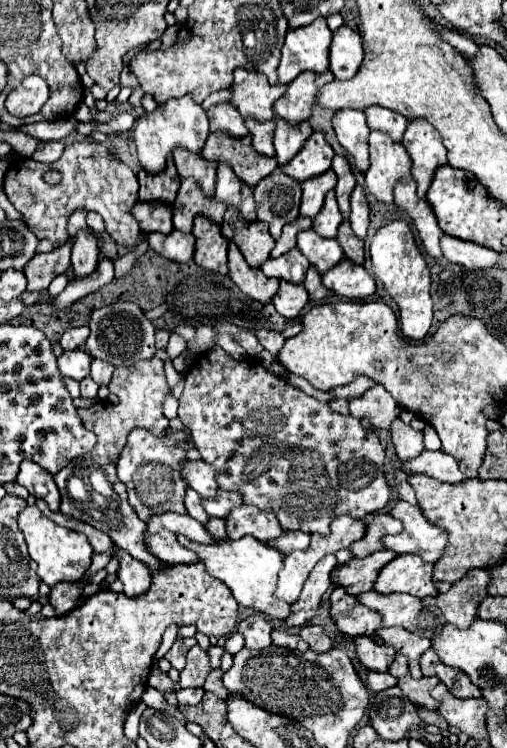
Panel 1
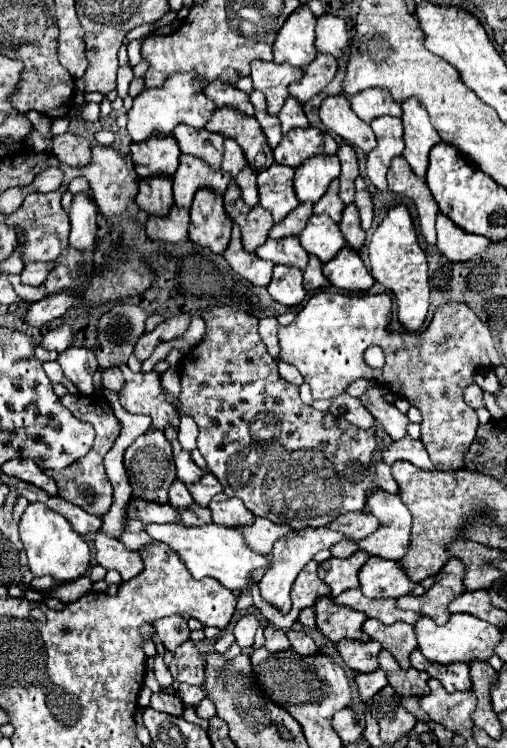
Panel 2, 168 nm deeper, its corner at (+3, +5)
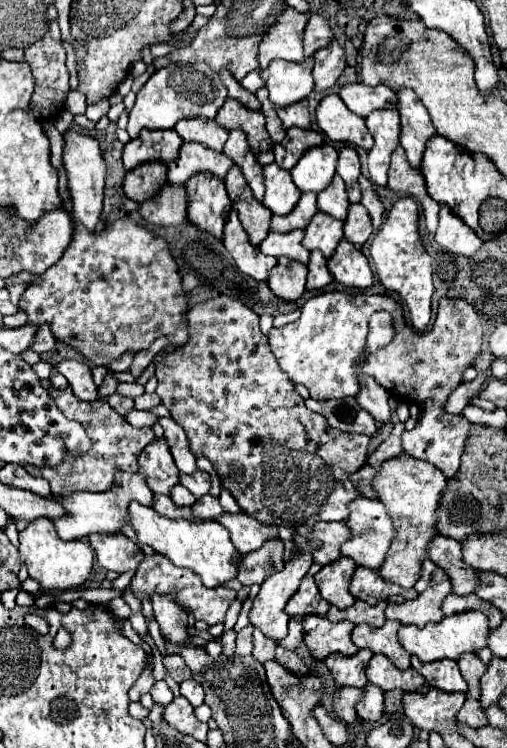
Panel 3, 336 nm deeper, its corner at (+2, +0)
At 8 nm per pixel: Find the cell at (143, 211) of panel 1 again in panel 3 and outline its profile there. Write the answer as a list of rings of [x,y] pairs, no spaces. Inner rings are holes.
[[[150,163],[150,165],[138,165],[138,169],[132,169],[124,177],[124,193],[128,199],[136,203],[144,203],[146,199],[154,197],[154,193],[160,193],[162,185],[166,185],[168,167],[162,163]]]

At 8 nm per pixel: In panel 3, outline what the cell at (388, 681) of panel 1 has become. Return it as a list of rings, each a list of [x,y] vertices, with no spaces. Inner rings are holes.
[[[342,687],[334,697],[334,715],[346,723],[356,721],[354,705],[364,697],[362,687]]]

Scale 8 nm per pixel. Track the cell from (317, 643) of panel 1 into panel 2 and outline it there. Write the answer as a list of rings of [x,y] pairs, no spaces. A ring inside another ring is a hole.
[[[289,630],[287,632],[287,638],[291,642],[291,650],[301,654],[301,656],[309,656],[309,654],[315,654],[317,652],[317,646],[315,642],[305,634],[305,632],[295,632],[295,630]]]

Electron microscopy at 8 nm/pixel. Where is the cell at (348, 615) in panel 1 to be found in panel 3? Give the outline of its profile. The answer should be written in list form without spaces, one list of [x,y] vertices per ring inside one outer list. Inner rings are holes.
[[[306,615],[304,617],[304,643],[312,651],[316,659],[324,659],[330,653],[354,655],[358,647],[352,643],[350,633],[354,625],[350,621],[332,623],[322,615]]]

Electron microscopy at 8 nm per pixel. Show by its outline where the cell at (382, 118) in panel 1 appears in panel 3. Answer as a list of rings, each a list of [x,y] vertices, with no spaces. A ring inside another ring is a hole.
[[[352,83],[340,89],[340,97],[358,117],[368,117],[376,109],[396,109],[398,105],[396,93],[384,85],[366,87],[362,83]]]

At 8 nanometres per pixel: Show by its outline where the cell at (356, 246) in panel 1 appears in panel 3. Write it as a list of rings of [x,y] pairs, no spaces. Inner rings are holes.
[[[358,203],[358,205],[350,205],[348,217],[344,221],[344,237],[346,241],[354,243],[356,247],[362,247],[368,237],[372,235],[372,225],[370,225],[370,217],[366,213],[366,209]]]

